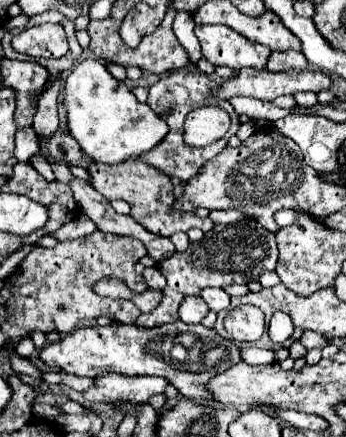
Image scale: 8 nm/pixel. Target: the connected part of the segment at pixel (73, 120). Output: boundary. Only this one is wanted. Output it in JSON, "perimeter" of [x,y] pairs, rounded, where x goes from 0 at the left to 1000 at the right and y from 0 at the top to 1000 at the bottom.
{"perimeter":[[[286,135],[234,140],[188,185],[182,236],[194,249],[194,295],[269,368],[344,373],[367,359],[402,359],[436,346],[488,300],[483,281],[431,240],[402,236],[367,195],[361,204],[344,199],[350,190]]]}

